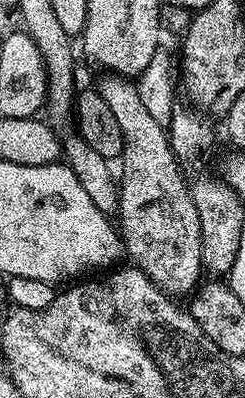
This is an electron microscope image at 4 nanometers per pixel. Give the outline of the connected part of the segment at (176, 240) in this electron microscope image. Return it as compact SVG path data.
M110 72L97 83L101 100L109 104L109 112L117 116L117 125L123 137L123 178L119 182L119 209L117 224L121 229L121 237L126 257L132 258L134 265L148 274L165 293L172 296L190 295L200 285L205 271L201 260L201 220L197 216L197 204L193 204L193 196L189 189L188 179L179 175L180 159L171 150L169 130L164 123L153 120L153 116L145 109L141 101L138 85L130 77Z

